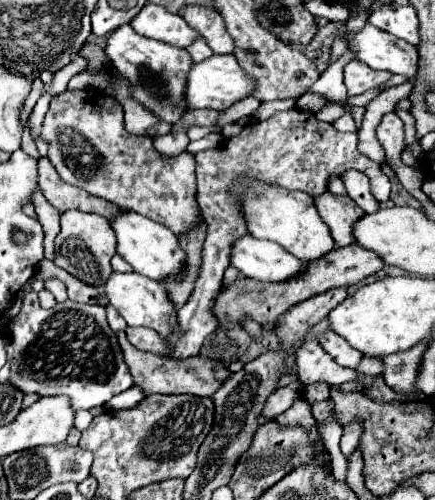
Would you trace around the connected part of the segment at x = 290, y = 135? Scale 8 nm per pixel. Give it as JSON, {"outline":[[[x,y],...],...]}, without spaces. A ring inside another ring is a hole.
{"outline":[[[289,109],[289,111],[279,111],[275,115],[271,115],[267,121],[261,123],[247,123],[243,127],[243,131],[237,137],[227,139],[225,143],[221,143],[219,147],[207,149],[207,151],[199,151],[195,155],[197,159],[197,203],[201,207],[203,219],[207,223],[207,239],[203,243],[201,249],[201,267],[199,267],[199,277],[195,281],[195,289],[189,297],[189,301],[179,309],[179,327],[183,329],[183,337],[175,343],[175,339],[171,341],[173,345],[173,355],[175,359],[185,359],[191,355],[197,355],[201,345],[211,337],[211,333],[217,329],[217,317],[213,313],[213,305],[215,299],[223,287],[223,273],[229,267],[229,255],[231,255],[231,243],[235,243],[235,239],[239,239],[239,235],[247,235],[247,225],[241,213],[241,199],[237,195],[231,193],[231,185],[235,183],[237,177],[245,175],[249,179],[257,179],[263,181],[267,185],[279,185],[283,189],[301,189],[313,197],[323,195],[327,191],[327,183],[331,177],[341,177],[343,171],[349,169],[359,169],[361,173],[365,173],[369,177],[371,183],[371,193],[375,195],[377,201],[387,201],[389,193],[391,193],[391,181],[387,187],[387,175],[383,173],[381,165],[371,161],[369,157],[365,157],[359,149],[357,149],[357,133],[341,133],[337,131],[331,123],[323,123],[315,117],[315,111],[311,109]]]}

